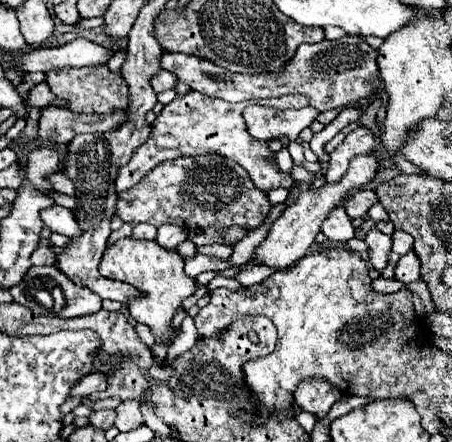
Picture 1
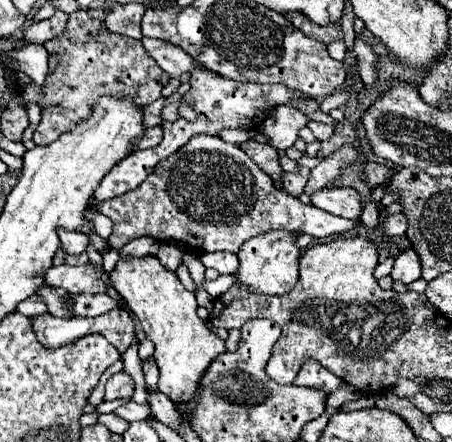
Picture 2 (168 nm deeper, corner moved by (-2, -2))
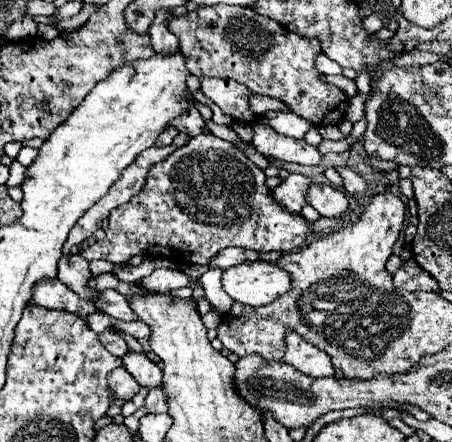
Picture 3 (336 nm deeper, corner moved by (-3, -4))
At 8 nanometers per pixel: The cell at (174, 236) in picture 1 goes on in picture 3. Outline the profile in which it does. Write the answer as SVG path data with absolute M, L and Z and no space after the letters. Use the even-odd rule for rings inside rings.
M159 268L155 270L151 276L145 276L137 282L139 286L143 286L145 290L153 292L153 294L167 294L171 290L177 290L181 286L193 286L197 284L195 280L191 280L187 274L181 274L179 270L167 270L167 268Z

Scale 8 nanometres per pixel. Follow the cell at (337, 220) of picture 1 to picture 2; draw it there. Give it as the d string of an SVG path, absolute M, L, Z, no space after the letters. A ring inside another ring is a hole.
M198 134L176 154L160 162L138 188L96 202L96 208L114 222L108 238L110 248L122 248L132 238L152 236L158 242L184 242L192 250L238 254L246 240L272 228L328 238L356 226L354 220L328 214L312 204L306 206L284 190L274 188L274 182L236 144L206 134Z

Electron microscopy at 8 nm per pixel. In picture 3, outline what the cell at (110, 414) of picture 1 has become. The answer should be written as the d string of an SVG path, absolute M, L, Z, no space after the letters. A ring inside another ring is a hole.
M157 386L149 392L149 396L145 398L145 408L147 412L167 412L167 400L165 400L165 392L163 386Z

